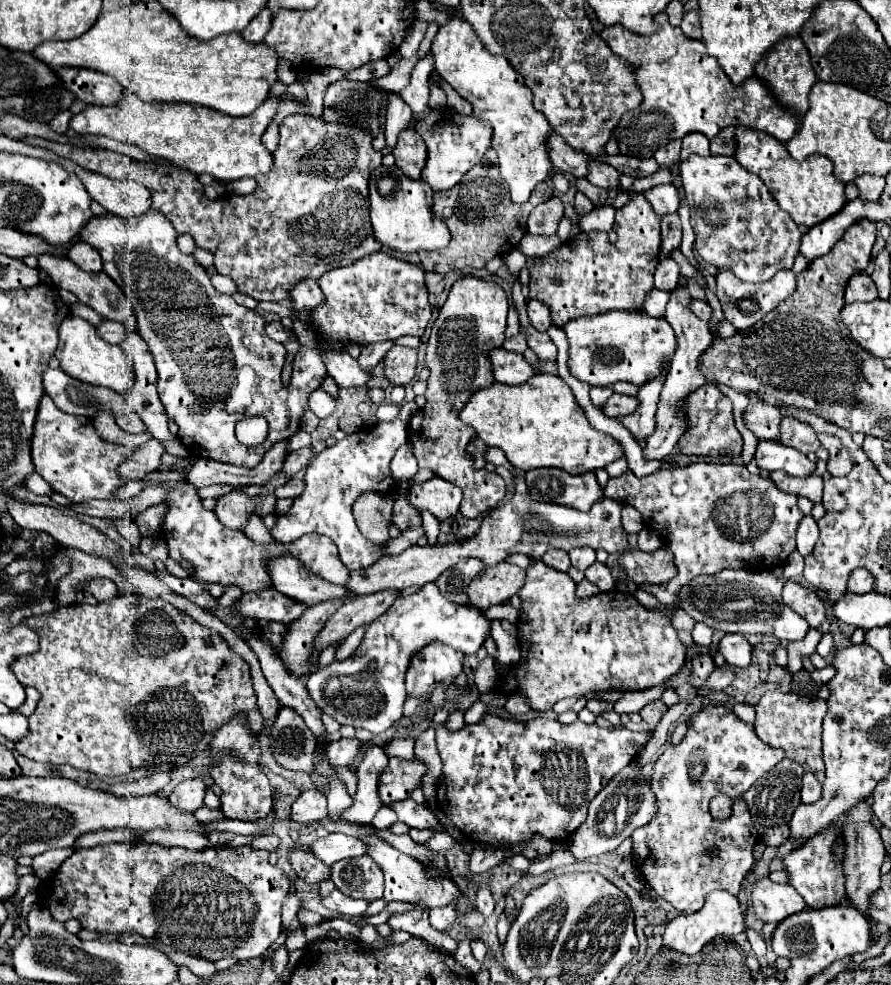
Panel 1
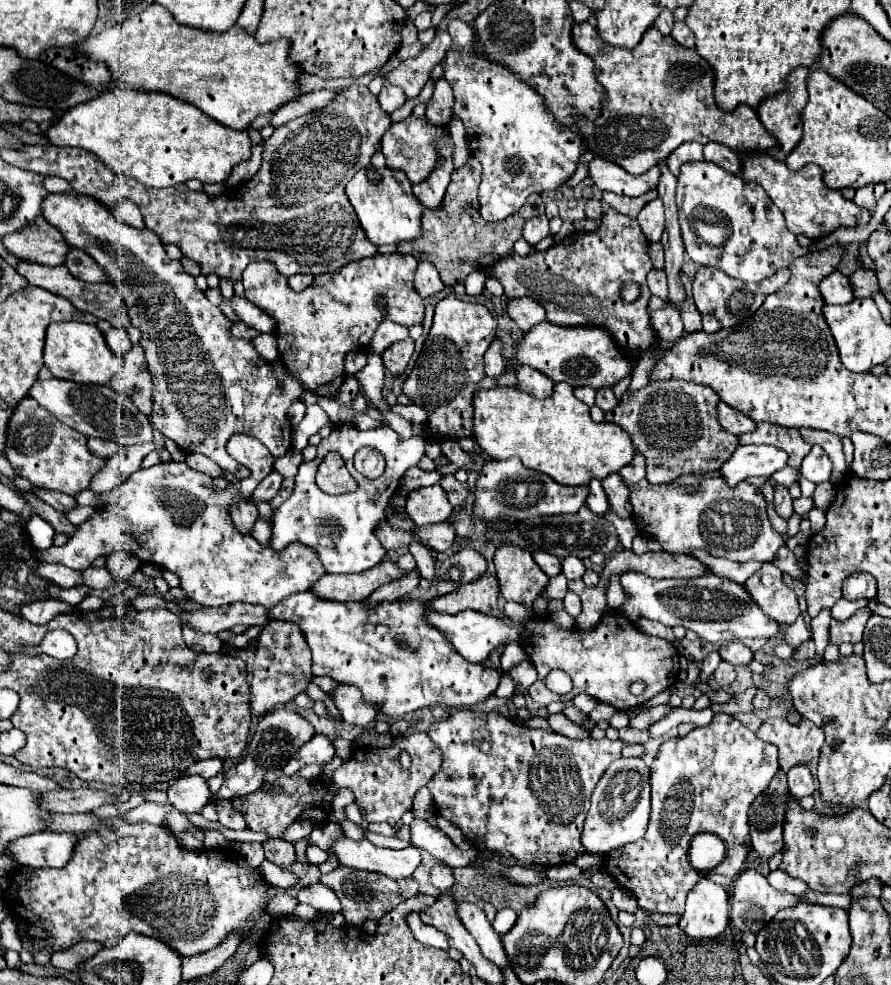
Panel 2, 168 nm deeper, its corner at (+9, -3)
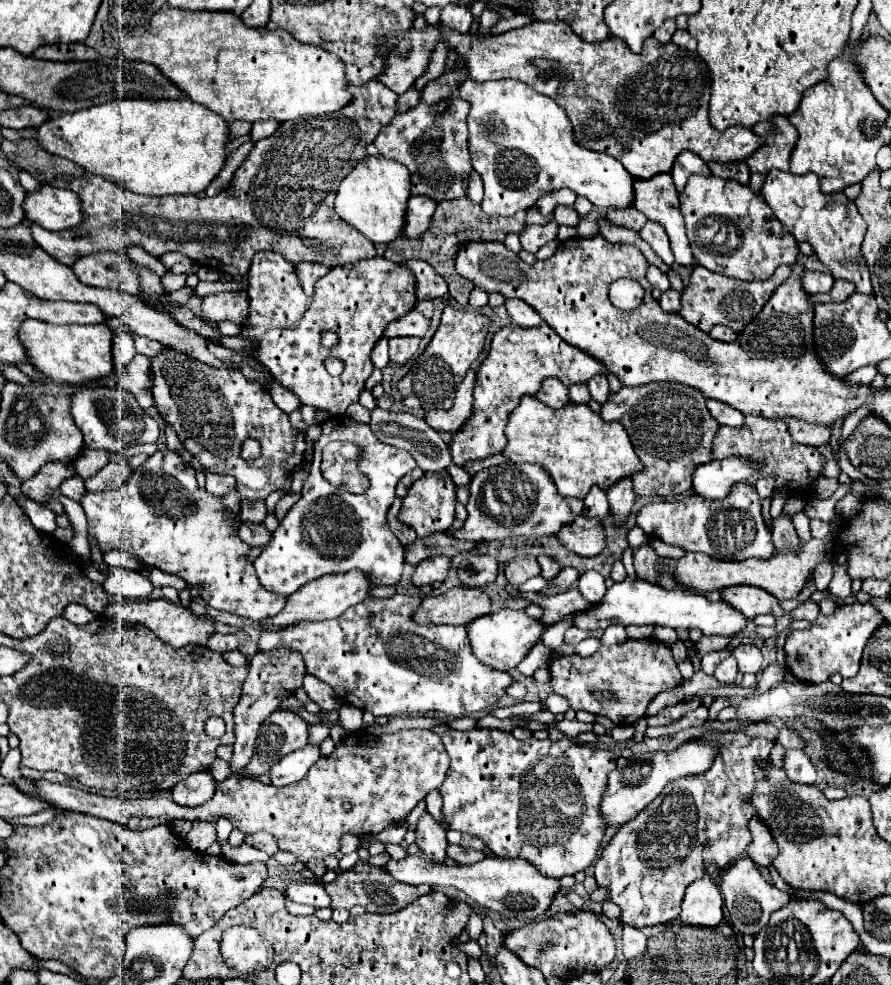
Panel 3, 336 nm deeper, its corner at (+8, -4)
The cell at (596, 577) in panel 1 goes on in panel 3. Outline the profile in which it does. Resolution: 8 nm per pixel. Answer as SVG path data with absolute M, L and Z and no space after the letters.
M586 572L586 574L582 574L580 580L578 580L578 590L580 590L580 594L588 602L592 602L592 604L600 602L604 598L604 592L606 592L602 574L598 574L598 572Z

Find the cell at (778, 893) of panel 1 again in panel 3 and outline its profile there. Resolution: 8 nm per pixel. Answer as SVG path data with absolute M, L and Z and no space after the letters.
M738 858L734 864L730 864L728 870L714 868L712 874L714 880L718 880L718 888L724 896L724 904L728 908L728 920L740 934L756 934L760 928L768 924L768 918L774 910L782 908L790 902L790 894L774 888L770 882L764 880L764 876L758 872L758 866L750 858Z

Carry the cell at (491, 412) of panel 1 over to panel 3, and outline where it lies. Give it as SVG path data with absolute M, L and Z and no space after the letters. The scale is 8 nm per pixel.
M522 396L520 404L510 414L506 438L508 444L502 454L512 462L542 464L562 496L584 500L592 486L608 490L618 480L642 470L642 462L638 460L622 424L602 420L588 404L570 402L564 408L554 410L534 396Z

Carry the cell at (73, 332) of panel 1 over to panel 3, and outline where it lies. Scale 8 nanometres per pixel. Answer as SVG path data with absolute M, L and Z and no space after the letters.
M24 320L18 330L22 346L30 356L30 364L42 370L44 376L58 384L86 384L114 372L112 338L114 332L106 326L58 326L42 320Z

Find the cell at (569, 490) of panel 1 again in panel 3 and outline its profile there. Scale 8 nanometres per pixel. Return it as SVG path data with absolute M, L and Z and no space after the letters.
M508 462L490 466L488 470L472 476L470 498L480 498L480 502L468 502L468 520L458 532L454 532L458 540L470 542L504 540L514 536L556 536L560 528L572 524L574 516L580 516L584 508L582 500L560 496L540 464Z

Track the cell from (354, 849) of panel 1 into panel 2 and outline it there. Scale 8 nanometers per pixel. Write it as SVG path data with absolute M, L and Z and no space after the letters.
M347 837L339 839L331 845L329 853L337 857L339 865L383 873L391 879L411 877L417 865L421 863L421 853L413 845L395 851L395 849L377 847L369 839L361 839L361 841L353 841Z

